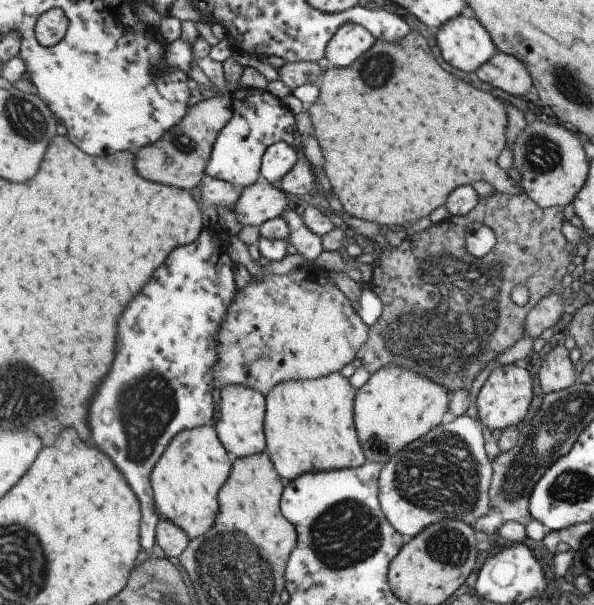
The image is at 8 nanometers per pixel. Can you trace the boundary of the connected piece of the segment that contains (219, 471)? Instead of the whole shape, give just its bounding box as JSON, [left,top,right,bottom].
[149,426,232,540]

